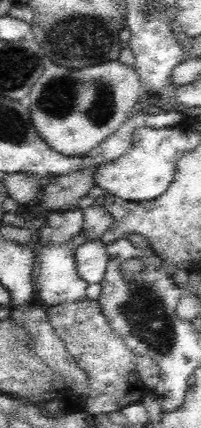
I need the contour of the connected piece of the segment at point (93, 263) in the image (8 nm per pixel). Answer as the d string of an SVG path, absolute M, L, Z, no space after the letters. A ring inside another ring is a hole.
M94 238L73 248L78 274L88 284L99 283L108 266L106 244L100 238Z

